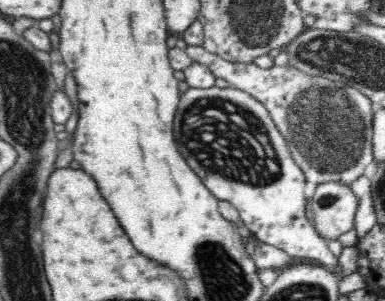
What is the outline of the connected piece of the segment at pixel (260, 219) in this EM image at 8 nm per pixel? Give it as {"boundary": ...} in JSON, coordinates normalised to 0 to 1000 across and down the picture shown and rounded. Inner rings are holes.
{"boundary":[[[491,289],[468,312],[449,452],[470,512],[527,611],[569,668],[595,671],[621,701],[626,738],[670,797],[756,850],[823,867],[886,924],[896,920],[883,860],[849,827],[852,804],[818,767],[792,714],[800,664],[792,575],[766,545],[745,465],[673,332],[610,289]],[[699,538],[714,565],[704,605],[683,598],[699,591],[699,565],[683,565]],[[657,591],[673,591],[673,611],[662,611],[668,598]]]}

